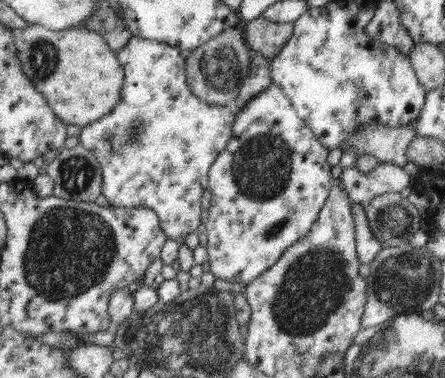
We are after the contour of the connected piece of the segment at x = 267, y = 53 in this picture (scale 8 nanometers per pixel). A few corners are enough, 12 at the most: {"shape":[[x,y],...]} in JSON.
{"shape":[[263,16],[241,25],[249,48],[267,59],[292,37],[294,23]]}

